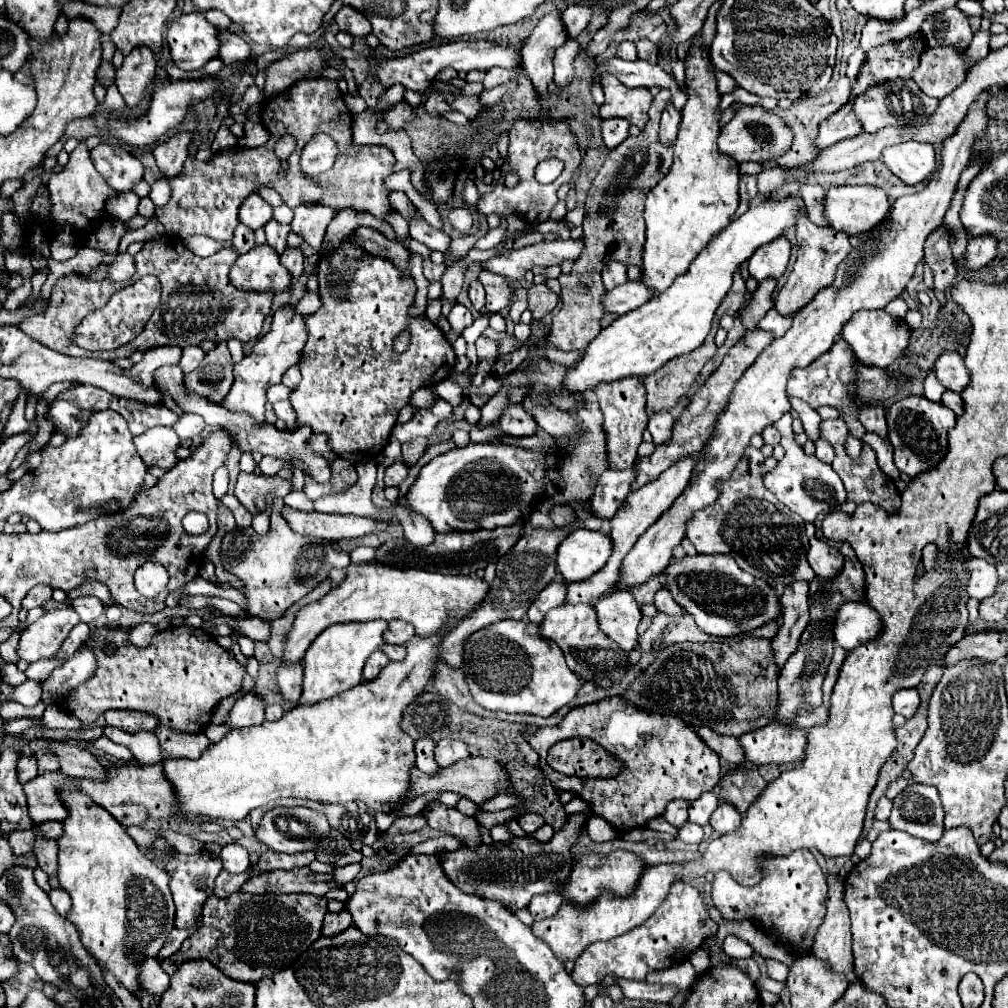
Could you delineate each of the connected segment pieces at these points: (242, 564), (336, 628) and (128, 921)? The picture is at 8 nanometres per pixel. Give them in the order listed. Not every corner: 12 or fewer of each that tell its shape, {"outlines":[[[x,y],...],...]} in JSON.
{"outlines":[[[290,530],[222,538],[222,566],[244,580],[248,612],[268,622],[350,564],[330,540]],[[386,620],[328,626],[304,654],[302,702],[362,682]],[[74,782],[58,880],[100,962],[156,956],[170,874]]]}

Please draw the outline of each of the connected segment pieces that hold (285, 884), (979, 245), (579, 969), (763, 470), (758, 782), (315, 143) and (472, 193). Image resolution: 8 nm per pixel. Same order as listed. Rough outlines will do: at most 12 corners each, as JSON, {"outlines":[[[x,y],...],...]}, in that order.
{"outlines":[[[310,868],[276,870],[248,880],[242,892],[326,896],[340,888]],[[970,238],[964,264],[980,270],[994,258],[994,238]],[[676,882],[642,926],[590,944],[572,978],[644,980],[684,962],[714,922]],[[748,446],[716,502],[686,522],[698,554],[728,554],[780,590],[810,582],[802,518]],[[758,770],[722,776],[718,798],[744,814],[764,788]],[[316,134],[302,150],[302,170],[324,174],[338,156],[336,142]],[[472,180],[466,182],[464,200],[476,206],[480,192]]]}

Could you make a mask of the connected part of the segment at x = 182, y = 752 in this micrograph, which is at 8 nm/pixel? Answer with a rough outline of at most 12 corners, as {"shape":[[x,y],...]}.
{"shape":[[158,726],[170,758],[200,758],[214,742],[204,732],[186,734]]}

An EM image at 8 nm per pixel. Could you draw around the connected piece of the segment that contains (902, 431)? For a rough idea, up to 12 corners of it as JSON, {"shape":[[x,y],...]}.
{"shape":[[926,396],[886,412],[894,464],[916,478],[948,450],[956,414]]}

